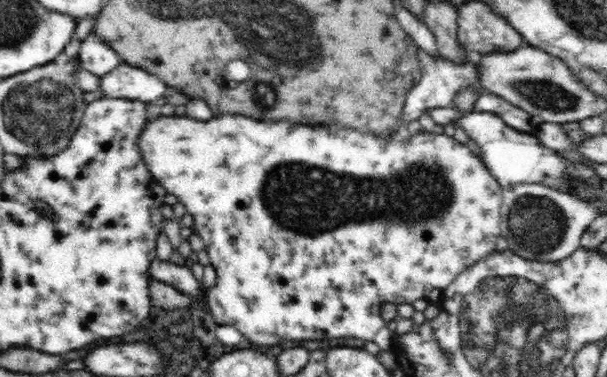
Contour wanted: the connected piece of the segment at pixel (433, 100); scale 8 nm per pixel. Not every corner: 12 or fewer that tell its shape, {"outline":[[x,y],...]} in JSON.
{"outline":[[418,48],[421,78],[401,121],[449,107],[466,86],[481,87],[477,63],[454,63]]}

